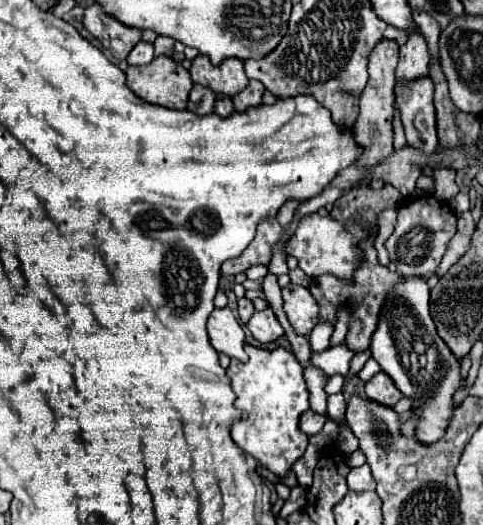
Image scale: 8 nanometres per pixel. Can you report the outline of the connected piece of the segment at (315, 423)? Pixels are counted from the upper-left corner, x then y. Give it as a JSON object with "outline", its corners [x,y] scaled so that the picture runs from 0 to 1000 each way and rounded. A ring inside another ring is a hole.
{"outline":[[[646,779],[629,783],[625,794],[621,794],[621,817],[634,825],[634,829],[654,829],[667,821],[671,806],[675,806],[675,790],[663,790],[663,787],[650,787]]]}

